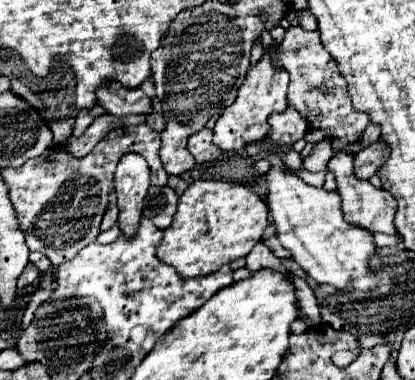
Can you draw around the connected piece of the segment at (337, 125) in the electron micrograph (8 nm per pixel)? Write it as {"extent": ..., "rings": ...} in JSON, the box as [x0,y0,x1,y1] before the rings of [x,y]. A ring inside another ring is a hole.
{"extent":[272,27,366,145],"rings":[[[290,27],[286,31],[286,37],[278,51],[272,55],[274,67],[280,67],[288,71],[290,75],[290,87],[288,87],[288,105],[296,109],[302,119],[308,123],[308,129],[322,129],[326,133],[326,139],[340,141],[342,145],[352,145],[360,139],[362,131],[366,129],[366,113],[360,113],[352,107],[352,101],[348,99],[348,85],[344,83],[344,77],[340,75],[340,69],[336,67],[336,61],[328,51],[324,51],[324,45],[320,43],[320,33],[318,31],[304,31],[302,27]]]}

